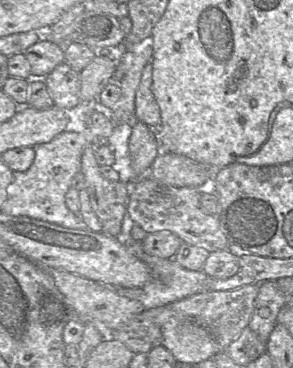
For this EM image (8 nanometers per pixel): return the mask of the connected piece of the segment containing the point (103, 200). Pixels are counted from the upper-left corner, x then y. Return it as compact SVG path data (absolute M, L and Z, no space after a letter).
M92 144L85 146L81 158L81 171L85 177L86 189L89 193L92 209L102 224L102 233L116 238L121 231L123 218L127 212L133 181L123 183L119 180L110 181L104 178L100 172L99 165L94 156L94 151L97 147L98 146Z

